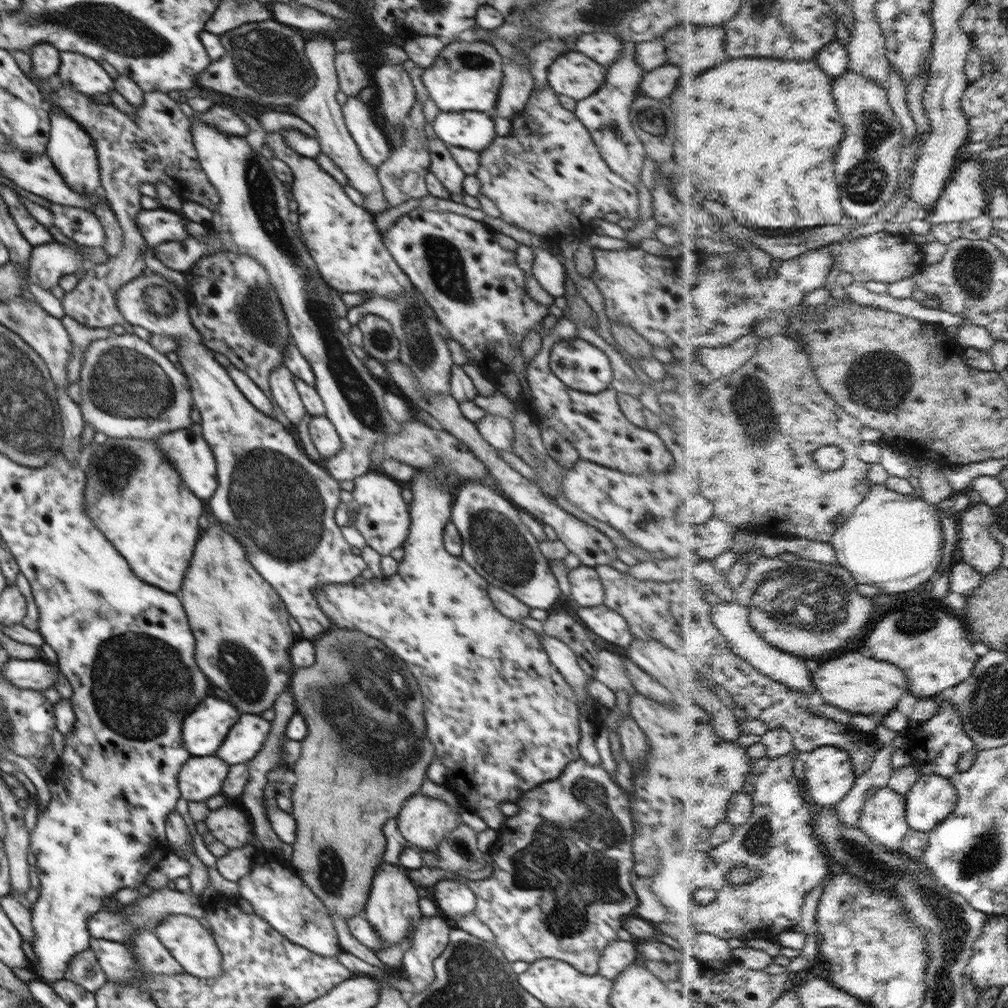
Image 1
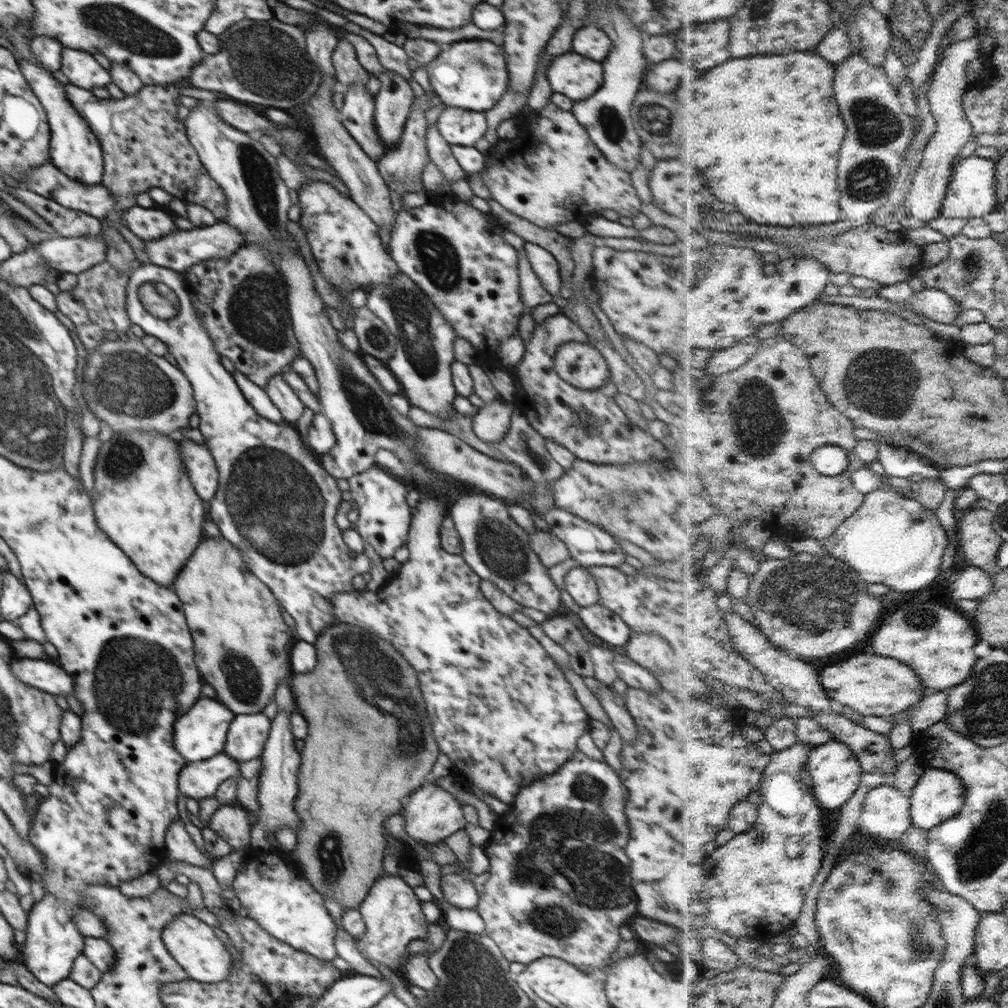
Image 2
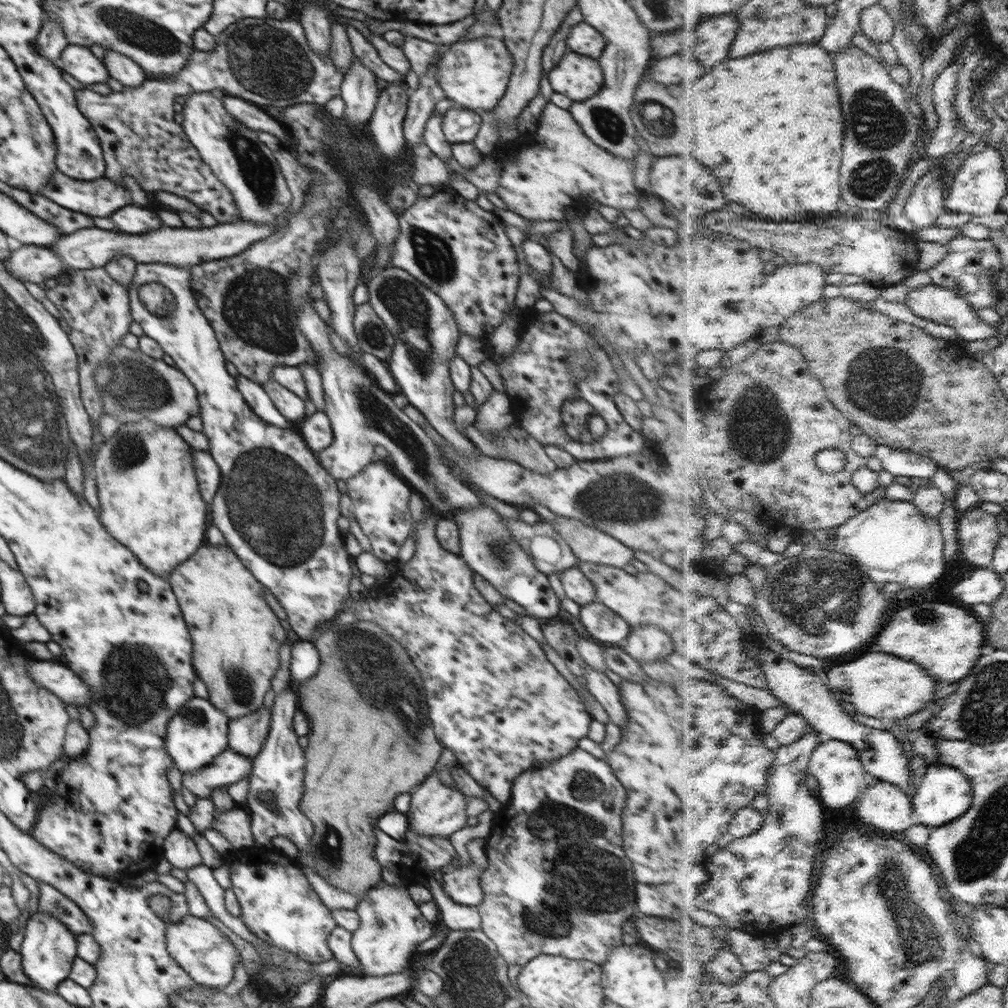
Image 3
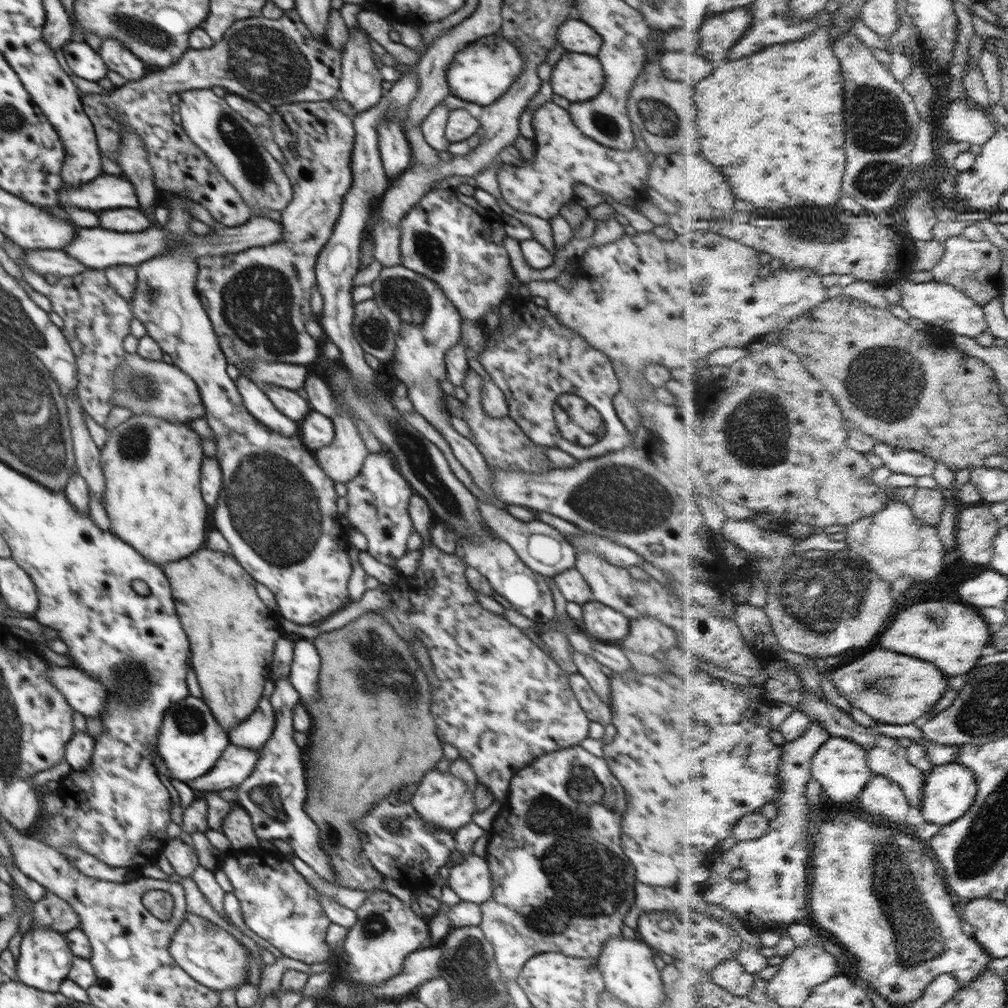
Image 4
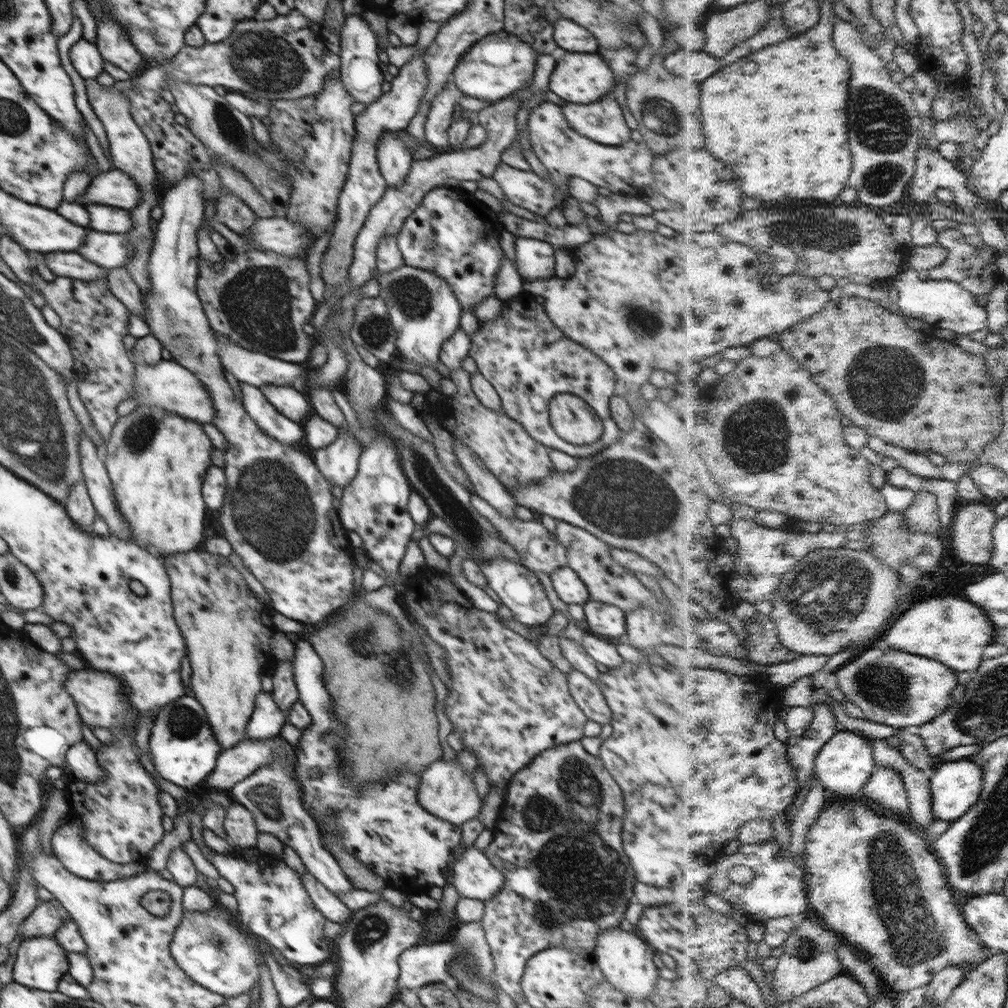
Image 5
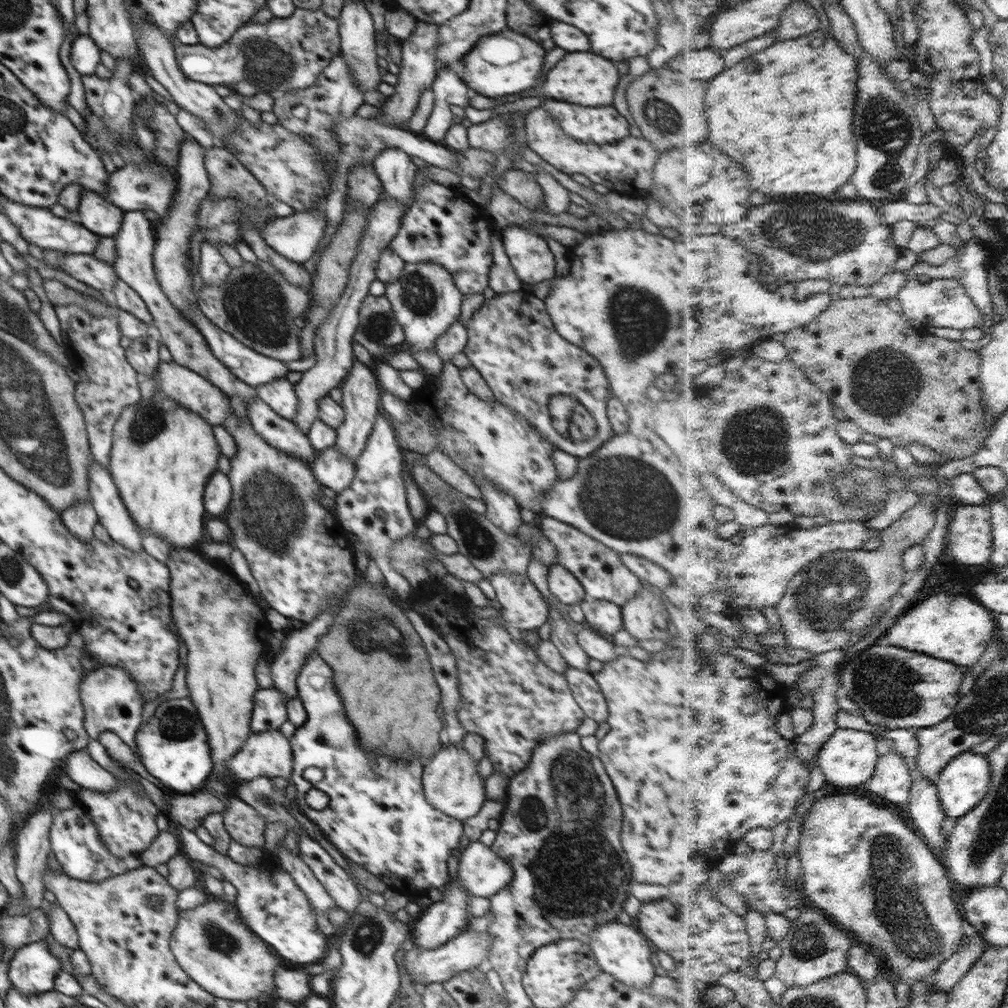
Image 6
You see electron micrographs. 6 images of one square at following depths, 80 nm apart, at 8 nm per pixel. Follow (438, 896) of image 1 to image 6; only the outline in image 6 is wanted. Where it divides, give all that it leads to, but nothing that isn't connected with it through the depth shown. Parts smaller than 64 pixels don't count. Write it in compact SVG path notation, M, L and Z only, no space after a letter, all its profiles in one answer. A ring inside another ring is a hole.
M480 841L471 842L458 864L458 881L467 894L489 898L504 889L515 874L489 846Z

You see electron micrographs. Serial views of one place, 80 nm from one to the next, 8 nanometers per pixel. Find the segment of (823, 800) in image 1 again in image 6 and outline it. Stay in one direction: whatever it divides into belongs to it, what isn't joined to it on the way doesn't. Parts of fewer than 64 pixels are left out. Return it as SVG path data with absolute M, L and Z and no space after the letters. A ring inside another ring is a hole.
M840 727L819 755L819 767L825 774L826 780L846 791L864 790L877 773L880 760L877 739L878 737L870 732Z

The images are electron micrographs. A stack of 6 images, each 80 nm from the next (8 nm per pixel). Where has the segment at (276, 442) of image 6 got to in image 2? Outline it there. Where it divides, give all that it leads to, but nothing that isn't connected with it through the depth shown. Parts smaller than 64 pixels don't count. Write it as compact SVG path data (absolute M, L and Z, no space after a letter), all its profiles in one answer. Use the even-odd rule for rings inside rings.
M234 371L233 377L239 386L239 390L246 398L246 401L254 408L260 416L268 418L275 423L286 422L281 415L281 412L270 400L268 394L261 386L254 384L245 374L241 371Z

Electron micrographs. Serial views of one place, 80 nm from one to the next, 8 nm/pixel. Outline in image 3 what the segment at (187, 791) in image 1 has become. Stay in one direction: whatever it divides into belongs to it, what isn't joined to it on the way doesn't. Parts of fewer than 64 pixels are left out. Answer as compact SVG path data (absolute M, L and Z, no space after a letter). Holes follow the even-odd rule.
M227 749L210 766L183 774L182 785L199 799L209 799L215 789L230 787L251 774L253 760Z

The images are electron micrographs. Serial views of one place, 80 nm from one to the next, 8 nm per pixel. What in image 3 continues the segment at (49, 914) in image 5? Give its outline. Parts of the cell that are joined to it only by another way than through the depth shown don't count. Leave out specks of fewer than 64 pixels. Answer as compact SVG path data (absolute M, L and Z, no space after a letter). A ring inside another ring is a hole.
M38 882L38 887L40 893L38 911L54 915L75 935L91 934L93 924L73 900L44 882Z

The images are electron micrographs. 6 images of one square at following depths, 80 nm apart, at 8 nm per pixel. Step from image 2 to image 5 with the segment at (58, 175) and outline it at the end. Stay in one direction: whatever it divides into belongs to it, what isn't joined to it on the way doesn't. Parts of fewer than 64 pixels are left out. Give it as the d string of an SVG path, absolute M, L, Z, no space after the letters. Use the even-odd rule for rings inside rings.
M112 168L110 171L100 172L91 180L79 203L83 206L105 204L128 210L133 209L140 201L141 192L135 180L129 174Z

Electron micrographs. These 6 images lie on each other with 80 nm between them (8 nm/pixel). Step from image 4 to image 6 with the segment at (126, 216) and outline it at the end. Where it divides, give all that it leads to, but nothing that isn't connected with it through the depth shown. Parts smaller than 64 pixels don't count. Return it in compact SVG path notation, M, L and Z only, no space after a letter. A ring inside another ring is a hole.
M83 188L79 206L82 226L97 235L112 237L122 226L125 211L108 202L101 194Z

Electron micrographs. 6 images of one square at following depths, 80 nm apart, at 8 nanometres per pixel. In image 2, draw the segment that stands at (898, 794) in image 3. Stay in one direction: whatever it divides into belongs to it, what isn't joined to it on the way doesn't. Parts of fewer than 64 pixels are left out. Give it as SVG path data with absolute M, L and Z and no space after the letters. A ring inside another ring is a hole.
M894 784L881 785L868 794L862 832L875 840L900 840L912 826L913 798Z

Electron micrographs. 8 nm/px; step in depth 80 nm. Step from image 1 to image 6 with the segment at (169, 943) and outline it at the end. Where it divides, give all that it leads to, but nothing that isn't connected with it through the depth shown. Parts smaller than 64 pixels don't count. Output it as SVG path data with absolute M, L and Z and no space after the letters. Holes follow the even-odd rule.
M222 899L188 910L180 910L177 928L169 944L185 973L216 998L242 1000L274 993L275 968L284 966L282 957L241 920L234 903Z

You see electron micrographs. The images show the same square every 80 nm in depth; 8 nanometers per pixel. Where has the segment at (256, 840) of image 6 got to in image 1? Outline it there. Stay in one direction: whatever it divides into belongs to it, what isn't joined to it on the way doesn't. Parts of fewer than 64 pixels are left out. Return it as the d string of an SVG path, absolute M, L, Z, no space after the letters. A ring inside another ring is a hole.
M221 807L211 811L206 818L205 823L209 828L208 834L222 842L222 844L229 846L230 849L240 848L251 842L253 824L250 822L250 818L244 811Z

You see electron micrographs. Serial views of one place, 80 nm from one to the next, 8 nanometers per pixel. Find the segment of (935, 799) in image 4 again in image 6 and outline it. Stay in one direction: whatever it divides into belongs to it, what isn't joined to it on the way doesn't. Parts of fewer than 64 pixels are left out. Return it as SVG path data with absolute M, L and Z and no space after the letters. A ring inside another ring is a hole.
M967 751L954 758L936 782L940 799L946 806L946 815L959 820L966 817L966 814L973 813L974 808L978 808L985 801L989 790L993 788L993 782L994 764L990 763L990 755Z

